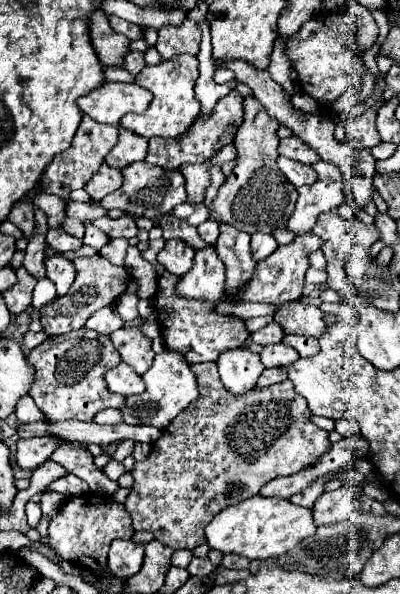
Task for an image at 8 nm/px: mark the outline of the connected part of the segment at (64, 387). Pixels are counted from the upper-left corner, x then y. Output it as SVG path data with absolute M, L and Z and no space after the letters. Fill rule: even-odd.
M76 330L76 332L68 332L64 336L48 336L48 340L40 346L36 346L30 354L28 354L28 362L34 366L34 382L30 388L30 396L34 398L36 406L44 412L48 422L66 422L66 420L82 420L82 422L90 422L100 410L104 408L122 408L126 398L112 394L104 382L104 374L112 368L118 366L120 354L118 350L112 346L110 336L92 332L92 330Z

